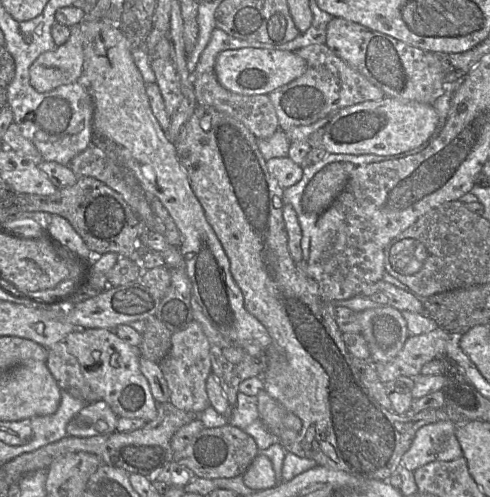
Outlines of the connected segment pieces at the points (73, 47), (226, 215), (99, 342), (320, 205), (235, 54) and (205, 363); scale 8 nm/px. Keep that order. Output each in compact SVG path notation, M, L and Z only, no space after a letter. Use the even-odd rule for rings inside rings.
M82 25L71 27L68 41L52 51L42 53L29 69L30 83L39 93L81 82L84 70L84 36Z
M197 104L191 117L184 124L178 137L174 141L174 146L177 151L179 162L187 173L191 188L204 209L206 219L213 228L229 259L230 272L234 281L242 291L245 308L264 325L271 336L272 343L266 353L265 362L263 364L263 389L265 389L273 399L277 400L288 411L298 416L302 421L302 428L300 431L283 429L277 442L279 442L287 452L292 452L299 457L312 459L317 465L341 470L365 479L387 481L401 465L401 458L409 449L418 429L438 421L452 421L455 424L462 424L466 422L466 419L456 412L446 410L445 407L425 409L416 413L399 415L393 410L389 411L382 407L369 393L362 383L357 369L353 365L353 356L348 352L345 342L343 341L343 333L336 323L334 306L331 302L325 301L320 296L317 282L313 277L302 273L291 257L288 246L288 233L283 219L283 207L286 204L286 199L284 199L284 189L269 172L266 160L259 151L257 141L258 139L238 120L211 107Z
M78 328L67 334L64 341L78 360L91 389L109 405L117 417L139 418L145 422L156 418L158 403L140 370L137 348L120 339L114 330L103 328Z
M334 162L318 171L305 188L302 209L321 215L343 191L355 167L349 162Z
M241 48L222 51L216 58L214 72L227 90L241 95L268 95L299 78L307 69L306 61L293 51Z
M193 320L185 329L172 333L171 348L159 366L168 385L170 402L175 407L199 415L210 406L206 390L207 378L212 373L210 343L199 322Z

